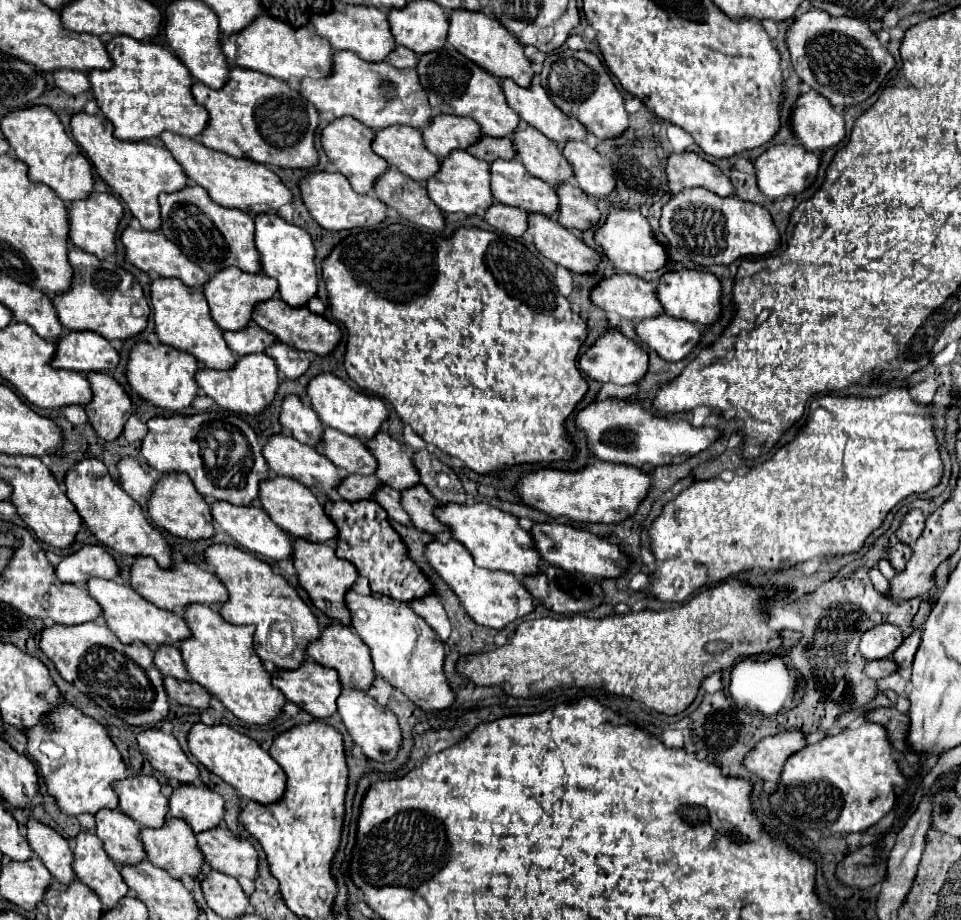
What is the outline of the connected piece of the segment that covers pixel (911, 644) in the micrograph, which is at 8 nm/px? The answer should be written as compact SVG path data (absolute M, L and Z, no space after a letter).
M922 627L914 631L908 639L905 639L901 646L896 649L896 652L892 654L892 658L898 663L898 671L911 668L914 655L921 642L922 632Z

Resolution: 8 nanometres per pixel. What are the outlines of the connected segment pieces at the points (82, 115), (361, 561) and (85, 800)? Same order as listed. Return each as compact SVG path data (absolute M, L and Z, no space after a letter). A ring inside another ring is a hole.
M78 112L72 116L72 136L86 150L92 160L98 176L128 204L130 212L144 230L160 228L160 206L158 194L162 192L178 192L190 184L188 176L184 176L184 168L172 158L172 154L156 144L156 142L126 142L114 138L112 122L104 116L90 116L86 112Z
M374 500L362 502L328 502L326 514L338 528L338 546L336 554L348 562L352 562L360 576L366 576L372 592L388 596L398 602L414 602L434 594L432 582L424 576L420 566L410 560L408 548L402 542L400 534L390 526L388 514Z
M66 702L52 712L50 720L56 726L52 732L42 724L30 728L28 752L38 762L48 792L56 798L60 810L68 816L78 816L82 812L96 814L100 808L118 808L118 796L112 786L128 778L128 770L106 728Z

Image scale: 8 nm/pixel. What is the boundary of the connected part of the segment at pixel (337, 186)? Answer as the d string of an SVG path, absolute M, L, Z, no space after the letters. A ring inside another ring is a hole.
M310 172L302 182L302 200L306 208L310 210L312 218L326 230L372 230L376 224L386 220L388 206L378 200L374 194L356 194L342 174L330 174L330 172Z

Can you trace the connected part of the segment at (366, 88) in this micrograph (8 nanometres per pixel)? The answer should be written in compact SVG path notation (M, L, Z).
M334 52L334 72L320 80L304 78L302 80L302 96L308 102L312 102L318 108L318 112L334 112L336 118L352 116L372 130L384 130L394 124L426 128L432 122L432 110L428 104L428 96L424 96L424 88L420 88L420 80L414 70L398 70L390 62L372 64L372 62L360 60L354 52Z

